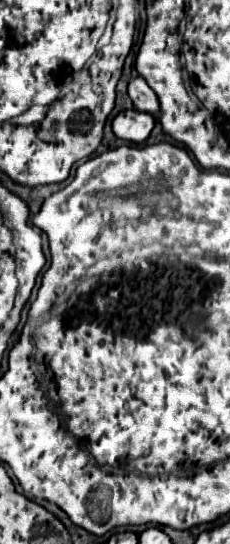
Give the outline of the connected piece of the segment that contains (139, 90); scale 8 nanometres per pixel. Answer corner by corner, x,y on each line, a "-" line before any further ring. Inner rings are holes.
136,77
128,83
128,95
134,101
134,107
138,111
146,111
152,115
156,115
160,111
158,97
154,95
154,91
148,87
148,83
142,77

